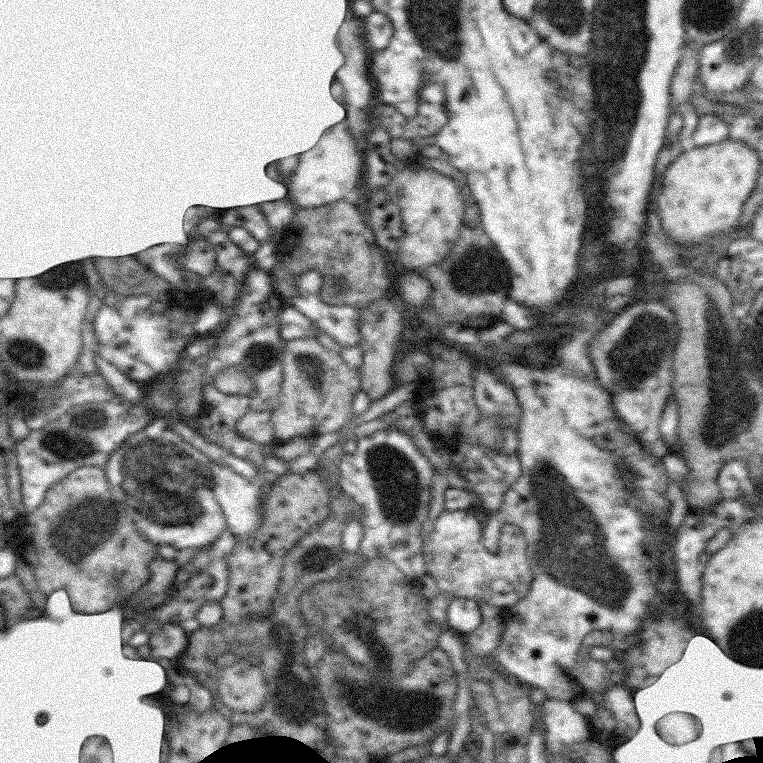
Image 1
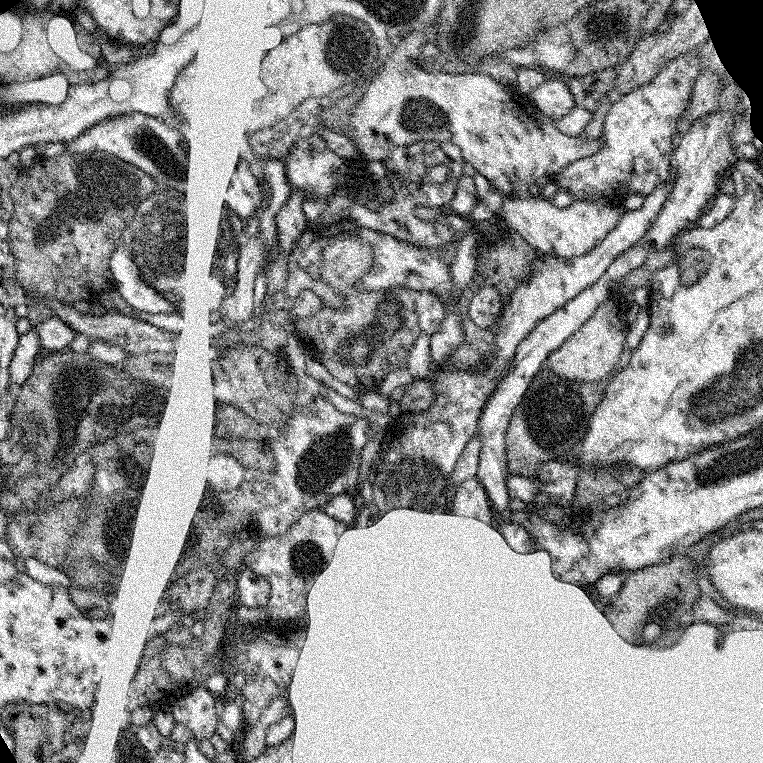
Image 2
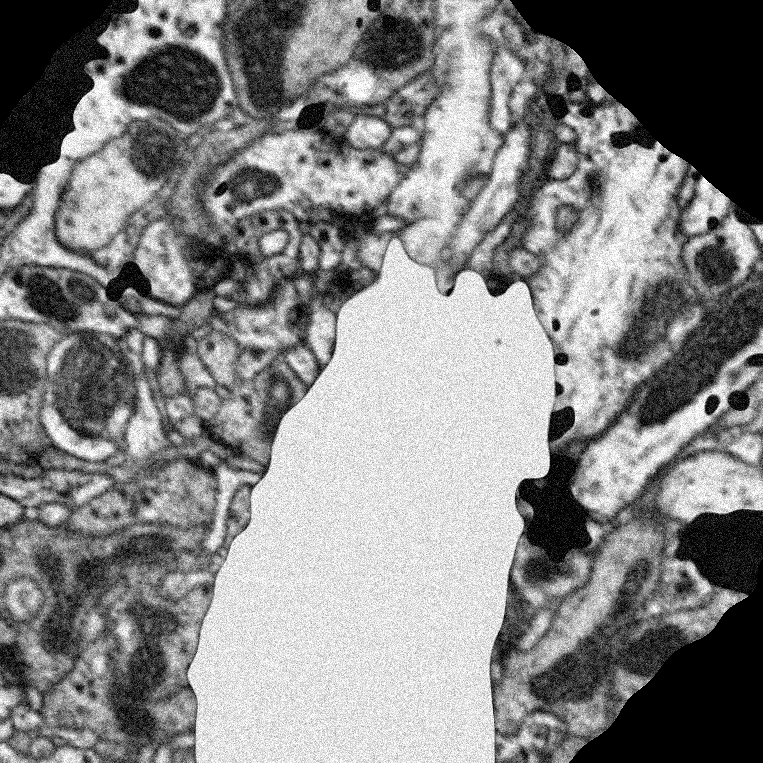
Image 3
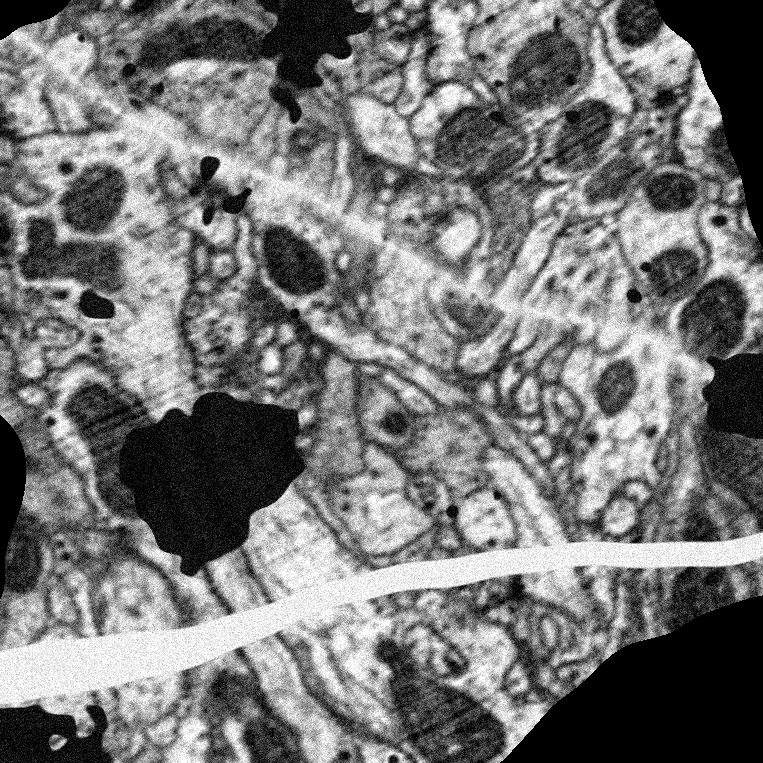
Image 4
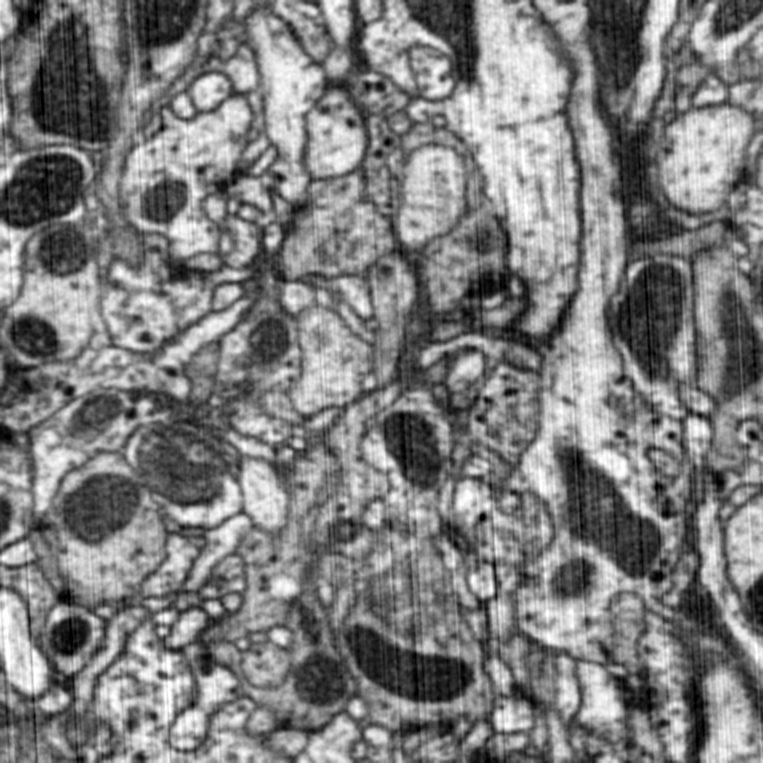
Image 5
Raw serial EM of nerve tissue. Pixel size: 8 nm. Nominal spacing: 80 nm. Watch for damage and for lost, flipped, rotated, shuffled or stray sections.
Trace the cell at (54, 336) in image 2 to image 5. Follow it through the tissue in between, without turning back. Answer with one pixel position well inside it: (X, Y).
(193, 622)

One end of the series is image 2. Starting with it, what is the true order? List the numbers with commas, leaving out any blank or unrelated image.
2, 3, 1, 5, 4

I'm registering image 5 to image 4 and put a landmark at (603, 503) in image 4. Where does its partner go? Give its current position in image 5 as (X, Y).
(221, 111)

